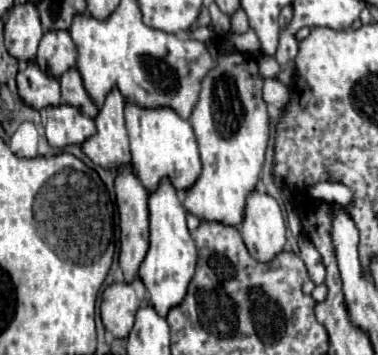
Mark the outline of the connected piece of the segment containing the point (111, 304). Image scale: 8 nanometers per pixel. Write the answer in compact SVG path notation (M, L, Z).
M139 276L131 282L113 282L105 288L101 300L101 320L115 338L125 338L133 328L137 306L147 300L147 290Z

